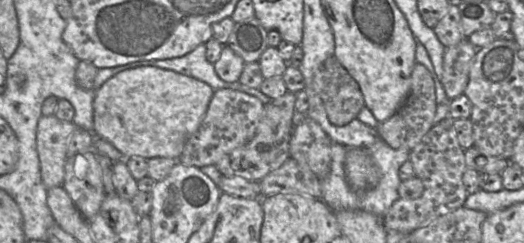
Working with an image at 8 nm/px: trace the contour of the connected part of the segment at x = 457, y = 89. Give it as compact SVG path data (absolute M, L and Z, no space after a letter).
M468 38L446 48L443 56L443 75L440 82L448 99L453 100L464 94L469 81L470 67L477 50L468 41Z

